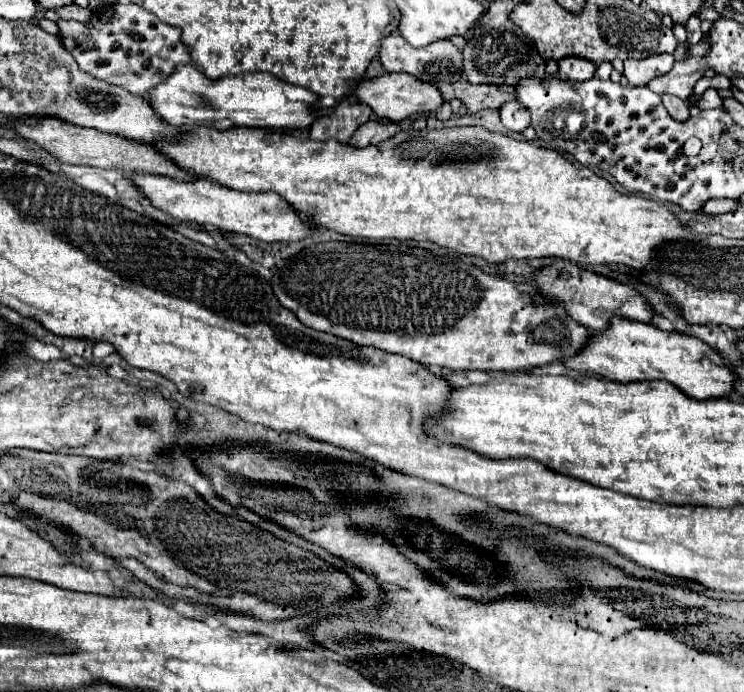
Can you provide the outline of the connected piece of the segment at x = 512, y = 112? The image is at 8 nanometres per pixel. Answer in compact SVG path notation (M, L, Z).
M509 101L509 103L503 103L501 109L501 123L509 129L509 131L517 131L521 133L527 125L529 125L529 111L525 111L525 107L517 101Z

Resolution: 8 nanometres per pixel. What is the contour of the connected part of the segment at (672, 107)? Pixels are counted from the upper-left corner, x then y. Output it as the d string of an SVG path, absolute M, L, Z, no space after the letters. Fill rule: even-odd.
M663 93L661 99L663 99L663 105L667 107L669 115L673 115L673 119L677 119L677 121L689 119L689 103L687 101L683 101L671 93Z

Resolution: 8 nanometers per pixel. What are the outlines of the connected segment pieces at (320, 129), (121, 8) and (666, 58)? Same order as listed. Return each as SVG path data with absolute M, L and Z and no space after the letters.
M343 99L335 109L319 117L309 129L309 139L313 141L329 141L337 139L339 143L347 143L353 131L369 121L371 107L355 103L353 99Z
M133 3L105 5L103 7L103 19L101 19L99 11L93 11L89 23L57 19L57 27L59 27L59 37L61 37L61 43L63 43L65 51L69 51L77 59L81 71L93 75L95 79L101 79L101 81L107 81L111 85L123 87L123 89L131 91L133 95L147 97L151 89L155 89L159 83L163 83L177 69L177 65L193 61L191 59L191 49L185 43L181 43L181 29L179 27L173 27L169 23L159 21L153 13L141 9Z
M653 55L647 59L627 59L625 61L625 77L631 85L641 87L645 85L649 79L653 79L655 75L661 75L665 71L669 71L673 65L673 55Z

